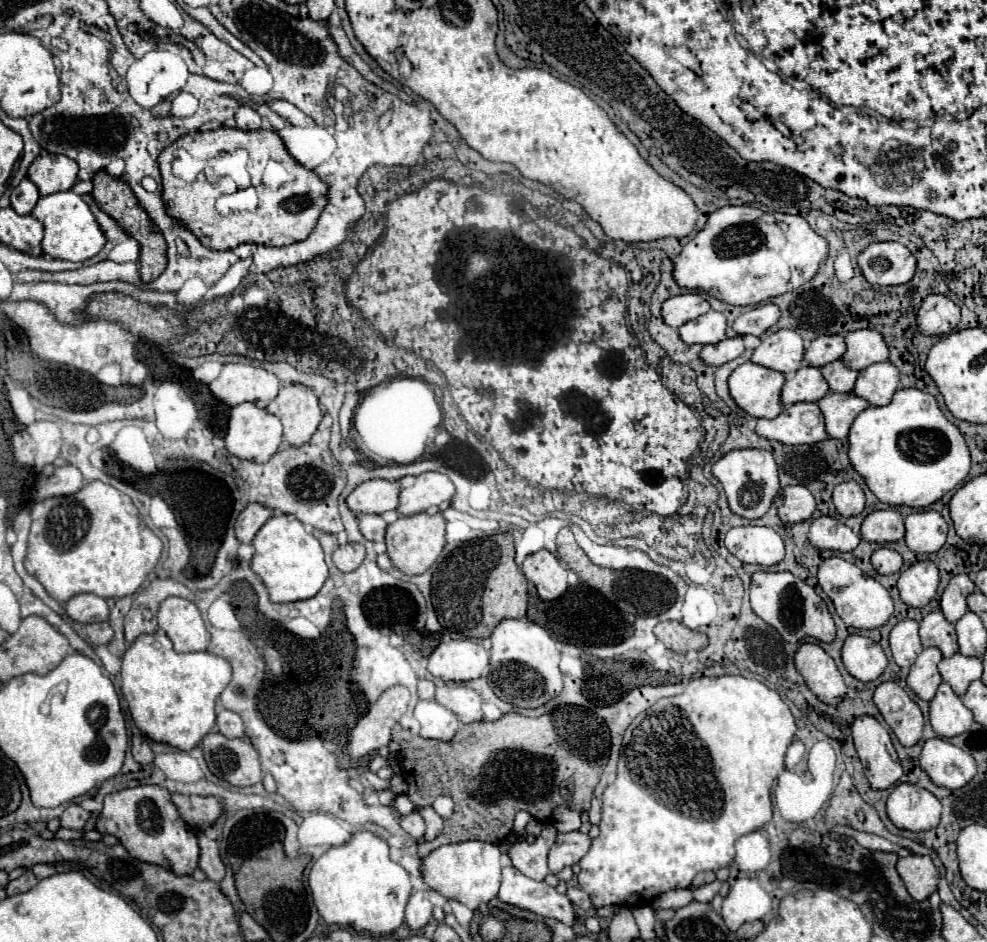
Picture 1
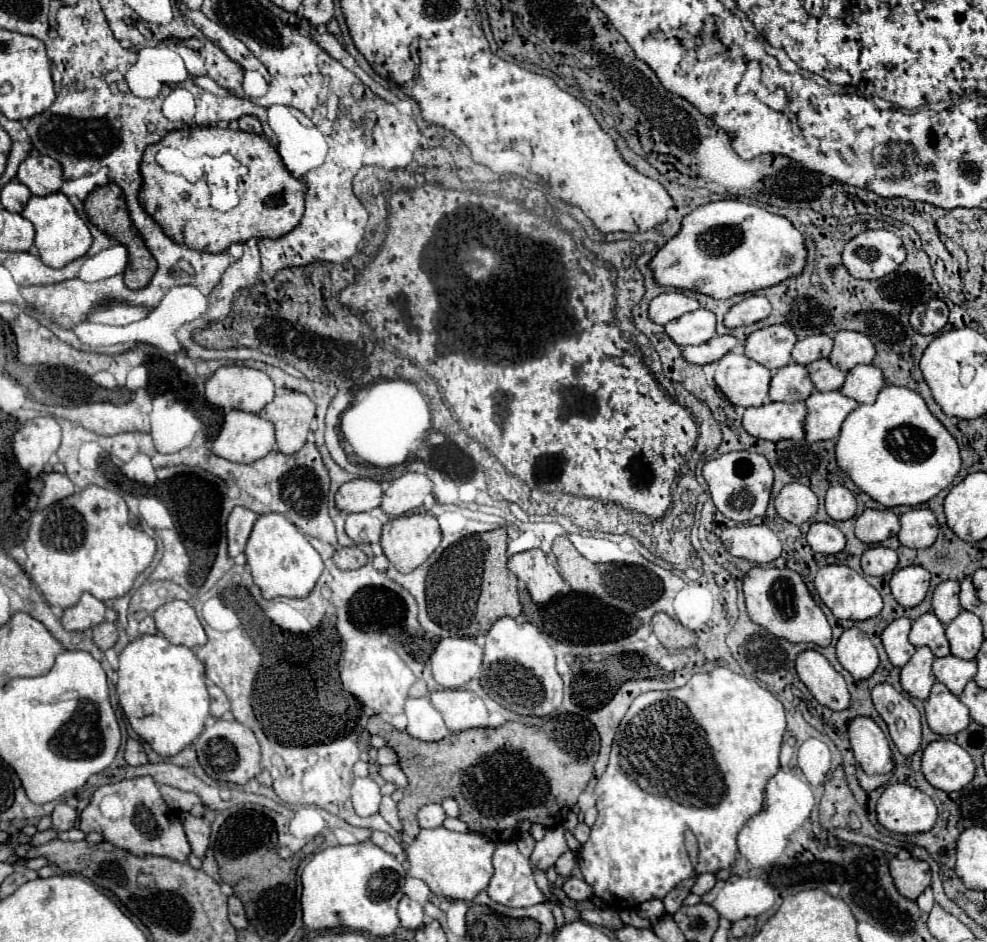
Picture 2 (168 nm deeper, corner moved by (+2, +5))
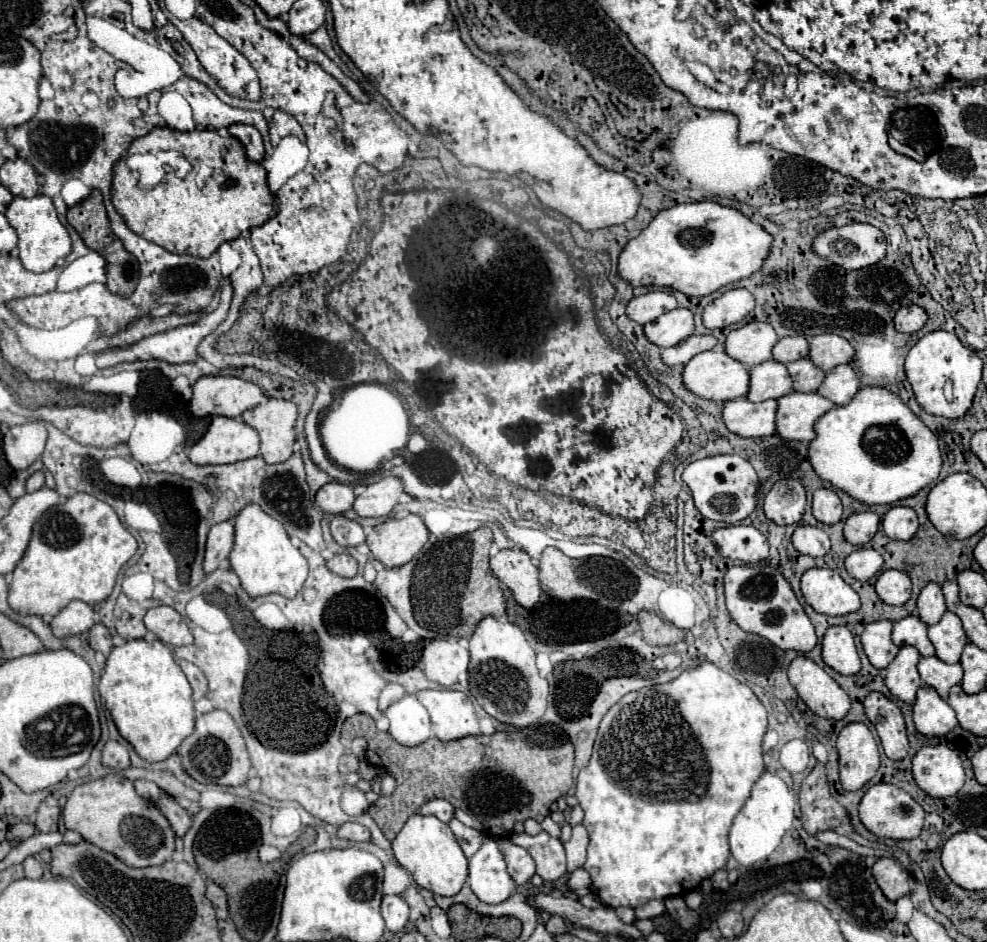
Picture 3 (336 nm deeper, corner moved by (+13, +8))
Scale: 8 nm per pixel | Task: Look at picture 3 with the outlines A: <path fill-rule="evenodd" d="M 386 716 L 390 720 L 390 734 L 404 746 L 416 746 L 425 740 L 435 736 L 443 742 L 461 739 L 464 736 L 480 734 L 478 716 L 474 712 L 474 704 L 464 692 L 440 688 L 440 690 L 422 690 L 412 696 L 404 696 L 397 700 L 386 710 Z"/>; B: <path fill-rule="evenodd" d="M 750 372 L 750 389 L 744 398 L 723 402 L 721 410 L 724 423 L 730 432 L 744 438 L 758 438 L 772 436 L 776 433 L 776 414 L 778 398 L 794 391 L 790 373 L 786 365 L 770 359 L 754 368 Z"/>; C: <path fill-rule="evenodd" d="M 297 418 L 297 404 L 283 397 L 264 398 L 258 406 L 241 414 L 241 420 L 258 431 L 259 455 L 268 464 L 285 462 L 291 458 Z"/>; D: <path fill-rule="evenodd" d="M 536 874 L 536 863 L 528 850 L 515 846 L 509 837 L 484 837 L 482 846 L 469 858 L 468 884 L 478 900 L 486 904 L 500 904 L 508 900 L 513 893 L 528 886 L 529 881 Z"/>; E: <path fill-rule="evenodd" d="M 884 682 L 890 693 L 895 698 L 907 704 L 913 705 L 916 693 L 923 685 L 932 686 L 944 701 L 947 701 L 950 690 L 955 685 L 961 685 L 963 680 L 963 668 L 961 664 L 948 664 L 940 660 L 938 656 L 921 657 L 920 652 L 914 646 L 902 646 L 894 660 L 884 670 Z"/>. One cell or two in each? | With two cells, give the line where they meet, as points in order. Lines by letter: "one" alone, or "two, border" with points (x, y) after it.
A: two, border (416, 696), (428, 713), (430, 727), (434, 735)
B: two, border (745, 397), (754, 402), (771, 398), (776, 401)
C: one
D: two, border (497, 839), (498, 847), (506, 863), (506, 871), (520, 887)
E: two, border (920, 656), (917, 661), (917, 672), (922, 683)

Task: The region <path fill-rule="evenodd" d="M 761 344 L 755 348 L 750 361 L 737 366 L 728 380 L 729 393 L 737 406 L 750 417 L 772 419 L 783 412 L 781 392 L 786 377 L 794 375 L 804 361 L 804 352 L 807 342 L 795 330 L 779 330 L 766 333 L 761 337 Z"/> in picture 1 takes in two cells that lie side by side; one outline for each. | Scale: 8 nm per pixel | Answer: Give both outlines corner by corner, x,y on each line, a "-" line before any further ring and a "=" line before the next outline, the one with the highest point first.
779,330
766,333
755,348
750,362
777,370
789,377
798,372
804,361
807,342
795,330
=
748,361
729,376
729,393
750,417
777,418
784,408
781,392
785,380
782,372

